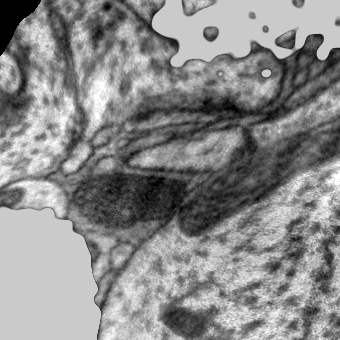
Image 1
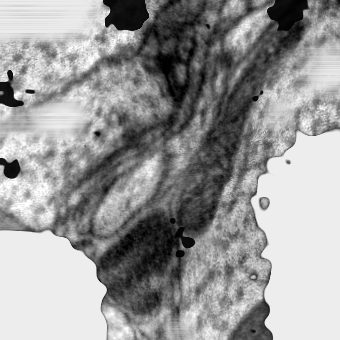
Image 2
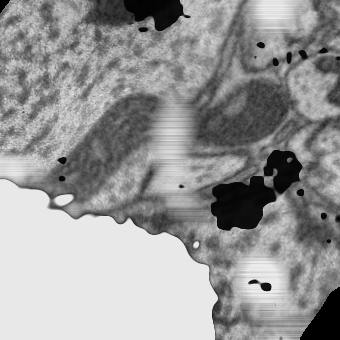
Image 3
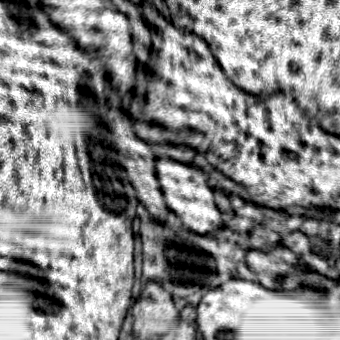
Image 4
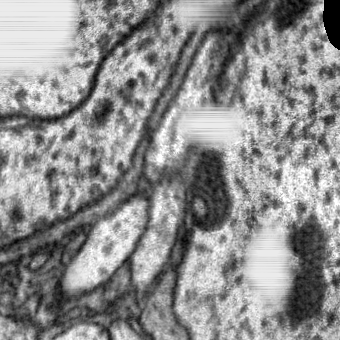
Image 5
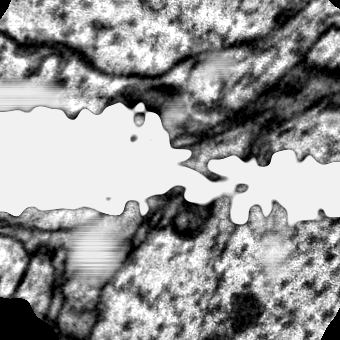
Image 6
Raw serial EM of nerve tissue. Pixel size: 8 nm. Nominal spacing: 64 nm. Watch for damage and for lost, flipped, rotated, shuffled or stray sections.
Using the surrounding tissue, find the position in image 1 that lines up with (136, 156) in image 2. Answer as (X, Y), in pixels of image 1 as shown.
(206, 125)

